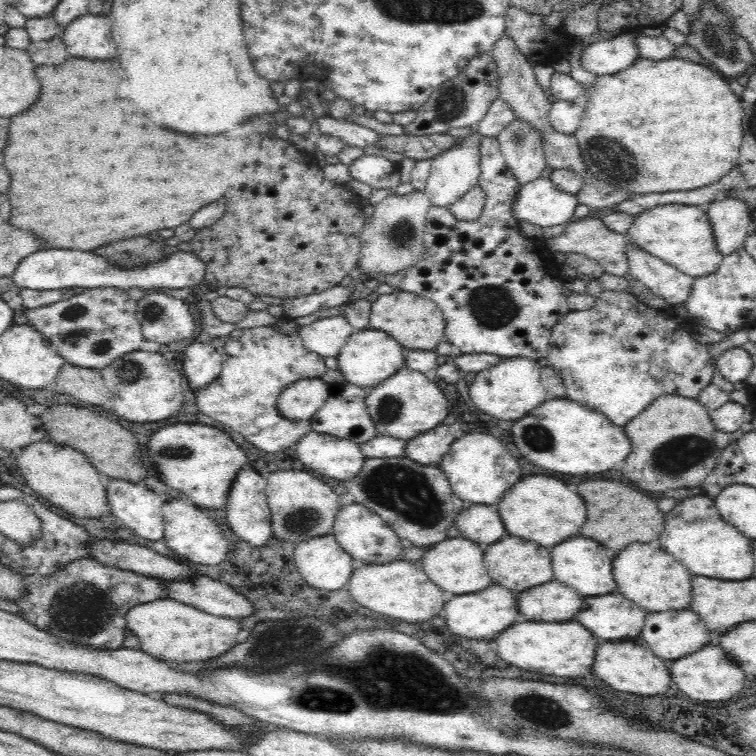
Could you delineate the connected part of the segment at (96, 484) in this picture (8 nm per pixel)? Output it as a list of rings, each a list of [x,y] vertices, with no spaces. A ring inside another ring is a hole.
[[[42,440],[25,446],[16,457],[16,468],[22,476],[22,482],[47,500],[52,509],[80,518],[98,518],[109,513],[103,479],[100,484],[100,474],[83,452]]]

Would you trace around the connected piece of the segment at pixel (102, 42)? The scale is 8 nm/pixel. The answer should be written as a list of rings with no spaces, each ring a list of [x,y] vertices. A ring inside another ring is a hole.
[[[86,13],[75,18],[64,28],[63,39],[74,58],[108,60],[116,56],[116,44],[110,38],[111,18]]]

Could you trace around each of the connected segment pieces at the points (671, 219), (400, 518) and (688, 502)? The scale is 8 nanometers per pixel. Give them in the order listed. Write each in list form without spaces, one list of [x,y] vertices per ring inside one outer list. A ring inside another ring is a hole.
[[[680,202],[653,206],[650,210],[634,215],[634,220],[625,235],[628,243],[662,259],[693,279],[714,274],[725,257],[714,245],[705,207],[697,205],[688,206]]]
[[[406,456],[392,458],[369,458],[364,462],[359,474],[344,480],[343,486],[350,502],[365,506],[376,513],[384,524],[392,527],[399,538],[407,538],[413,546],[432,546],[446,538],[446,530],[453,526],[462,506],[467,504],[452,492],[446,475],[438,466],[422,466]]]
[[[704,494],[677,501],[672,510],[666,513],[666,528],[660,536],[660,544],[668,554],[686,566],[688,574],[692,576],[700,574],[700,576],[728,581],[741,581],[753,577],[753,547],[750,545],[750,539],[746,538],[735,526],[726,522],[718,513],[714,501]]]

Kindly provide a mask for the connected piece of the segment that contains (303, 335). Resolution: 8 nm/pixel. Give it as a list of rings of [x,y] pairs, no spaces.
[[[343,314],[322,318],[300,328],[299,338],[304,347],[324,359],[338,357],[342,346],[355,331],[347,324]]]

